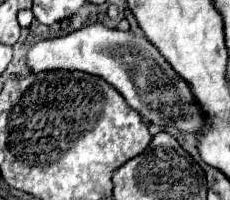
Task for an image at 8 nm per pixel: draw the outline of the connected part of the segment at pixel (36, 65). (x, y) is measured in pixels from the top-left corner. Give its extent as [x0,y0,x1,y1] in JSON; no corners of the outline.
[27,23,203,133]

